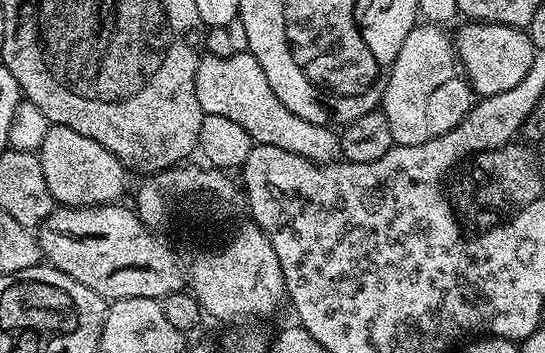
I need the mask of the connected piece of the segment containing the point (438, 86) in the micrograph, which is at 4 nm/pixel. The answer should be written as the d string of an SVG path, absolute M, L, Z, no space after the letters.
M418 23L406 35L388 73L380 109L387 117L393 144L417 146L445 134L474 104L474 91L460 72L453 38L441 26Z

